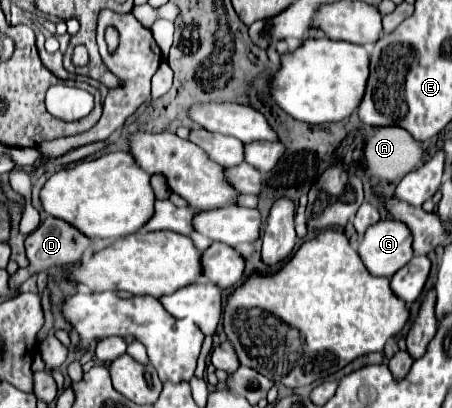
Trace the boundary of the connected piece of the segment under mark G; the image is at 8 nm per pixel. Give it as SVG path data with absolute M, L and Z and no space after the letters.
M380 220L358 242L358 254L372 276L390 278L412 260L412 234L400 220Z

